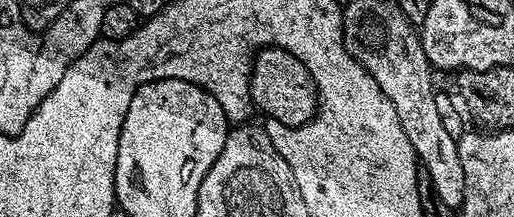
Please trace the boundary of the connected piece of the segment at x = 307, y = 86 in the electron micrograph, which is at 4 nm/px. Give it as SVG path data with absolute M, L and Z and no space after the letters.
M263 47L250 68L250 98L253 106L263 111L263 116L289 127L299 127L310 122L318 109L318 86L295 55L279 47Z

